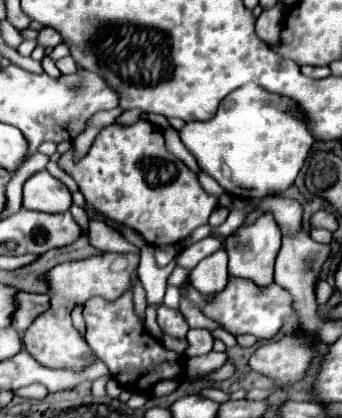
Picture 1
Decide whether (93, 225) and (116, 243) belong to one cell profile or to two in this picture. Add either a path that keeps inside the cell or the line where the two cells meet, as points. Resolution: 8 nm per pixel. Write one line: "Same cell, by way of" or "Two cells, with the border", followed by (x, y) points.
Same cell, by way of (107, 234)

